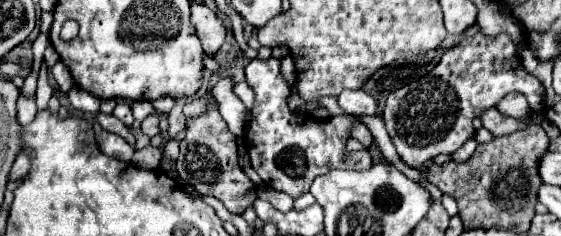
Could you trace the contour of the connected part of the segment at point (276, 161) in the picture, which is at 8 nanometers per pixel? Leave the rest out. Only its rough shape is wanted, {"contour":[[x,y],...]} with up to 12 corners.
{"contour":[[252,60],[246,132],[252,168],[292,198],[334,168],[346,152],[354,116],[290,112],[280,60]]}

